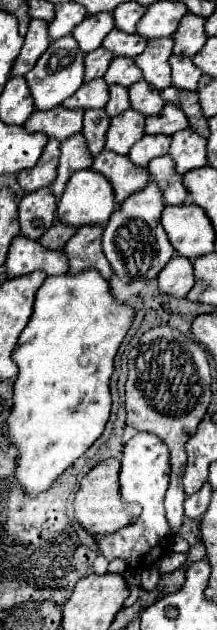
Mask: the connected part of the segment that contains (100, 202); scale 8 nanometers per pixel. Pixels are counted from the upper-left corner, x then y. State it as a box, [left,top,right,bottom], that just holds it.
[57,170,115,226]

